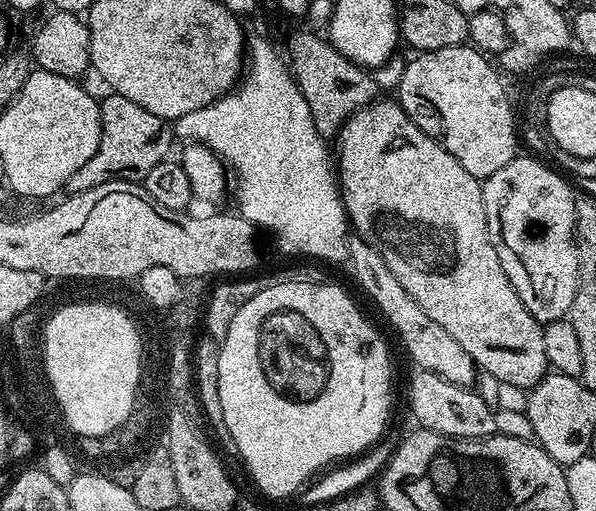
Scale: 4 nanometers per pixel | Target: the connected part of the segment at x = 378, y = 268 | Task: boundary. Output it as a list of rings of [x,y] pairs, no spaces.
[[[349,238],[348,259],[361,289],[376,302],[376,307],[384,314],[385,321],[396,330],[396,335],[404,342],[409,357],[417,363],[415,366],[422,371],[438,373],[438,377],[446,377],[446,381],[460,387],[472,387],[476,375],[478,376],[478,368],[470,353],[466,353],[466,349],[462,349],[462,345],[458,345],[458,341],[454,341],[454,337],[450,337],[450,333],[446,333],[446,329],[442,329],[438,321],[430,321],[430,317],[422,313],[414,297],[410,297],[410,293],[402,289],[398,277],[390,273],[390,265],[386,265],[384,258],[376,252],[375,246],[367,239]]]

